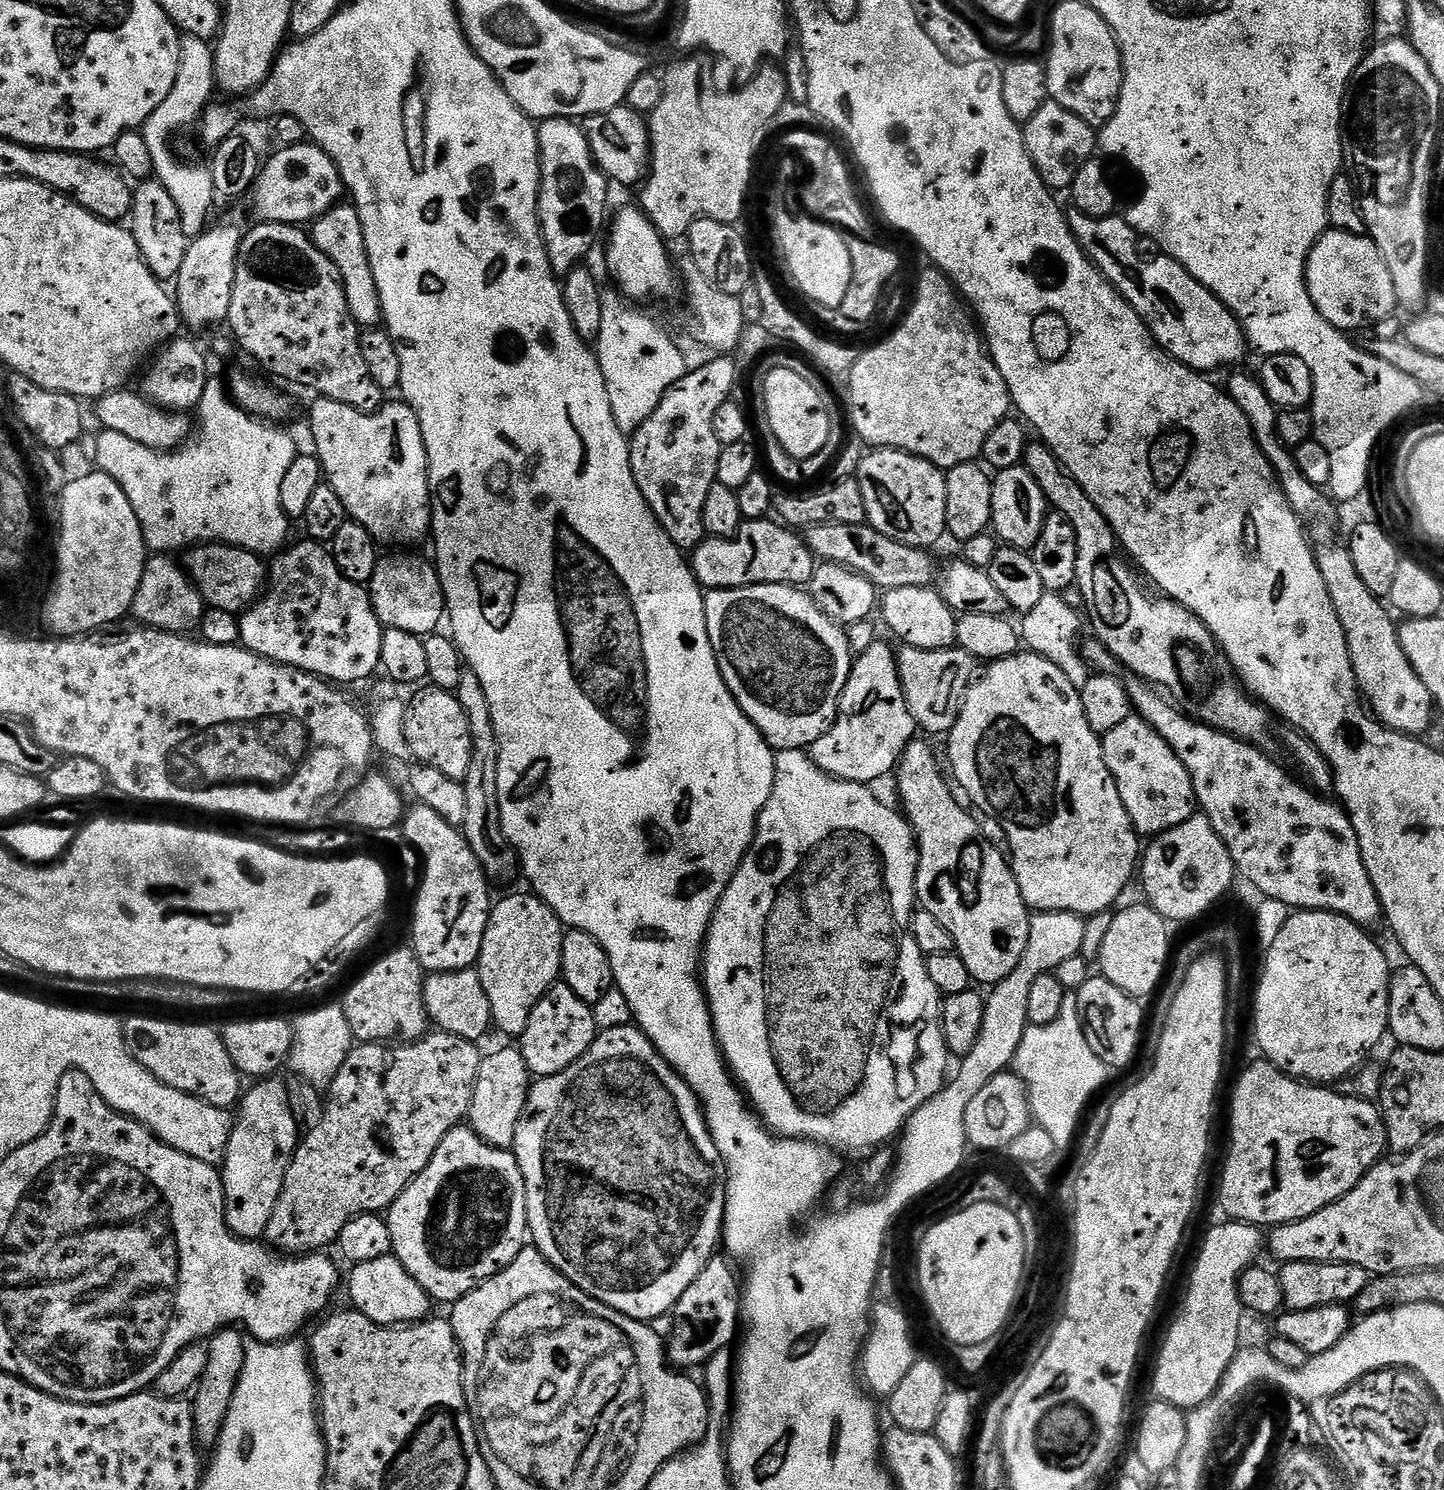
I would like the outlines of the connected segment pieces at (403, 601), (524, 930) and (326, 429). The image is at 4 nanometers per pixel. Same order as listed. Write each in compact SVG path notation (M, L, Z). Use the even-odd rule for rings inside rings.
M381 559L369 580L368 589L372 608L383 627L406 630L422 638L433 635L445 619L444 587L430 562Z
M535 894L497 899L488 917L478 971L490 998L493 1025L518 1038L530 1022L534 1006L561 979L560 959L566 931L555 912Z
M316 398L313 401L312 436L316 439L314 452L319 459L321 468L324 470L326 482L336 491L338 498L342 498L342 506L346 506L349 517L365 528L376 539L377 545L380 546L389 544L392 548L408 548L411 544L418 543L423 536L427 537L432 526L432 495L428 489L428 455L422 438L422 426L416 417L415 407L411 403L391 404L391 402L388 402L381 407L379 412L360 412L357 408L351 408L342 402L334 402L323 398Z

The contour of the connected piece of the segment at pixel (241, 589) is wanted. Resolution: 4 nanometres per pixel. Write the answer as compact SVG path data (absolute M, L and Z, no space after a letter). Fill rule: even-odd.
M210 543L193 547L188 554L182 560L183 567L208 608L240 614L260 599L266 584L266 564L260 561L263 559L257 553L229 544Z

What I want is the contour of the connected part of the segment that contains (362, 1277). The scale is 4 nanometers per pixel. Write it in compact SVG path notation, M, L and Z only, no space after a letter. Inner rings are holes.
M394 1254L374 1258L374 1262L362 1262L355 1265L351 1271L352 1273L349 1276L347 1273L346 1276L348 1296L352 1299L351 1307L366 1318L370 1318L370 1322L385 1326L403 1326L406 1324L419 1324L420 1321L429 1319L431 1312L428 1311L434 1307L433 1301L430 1299L427 1290L406 1270L406 1266L402 1266L402 1262Z

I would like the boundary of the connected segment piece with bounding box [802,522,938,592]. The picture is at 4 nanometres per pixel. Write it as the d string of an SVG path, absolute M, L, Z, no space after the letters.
M867 522L858 526L814 526L803 533L802 539L817 561L846 566L862 574L884 592L903 588L927 588L938 576L938 564L936 568L931 551L894 542L894 538L886 538L886 534L874 530Z

